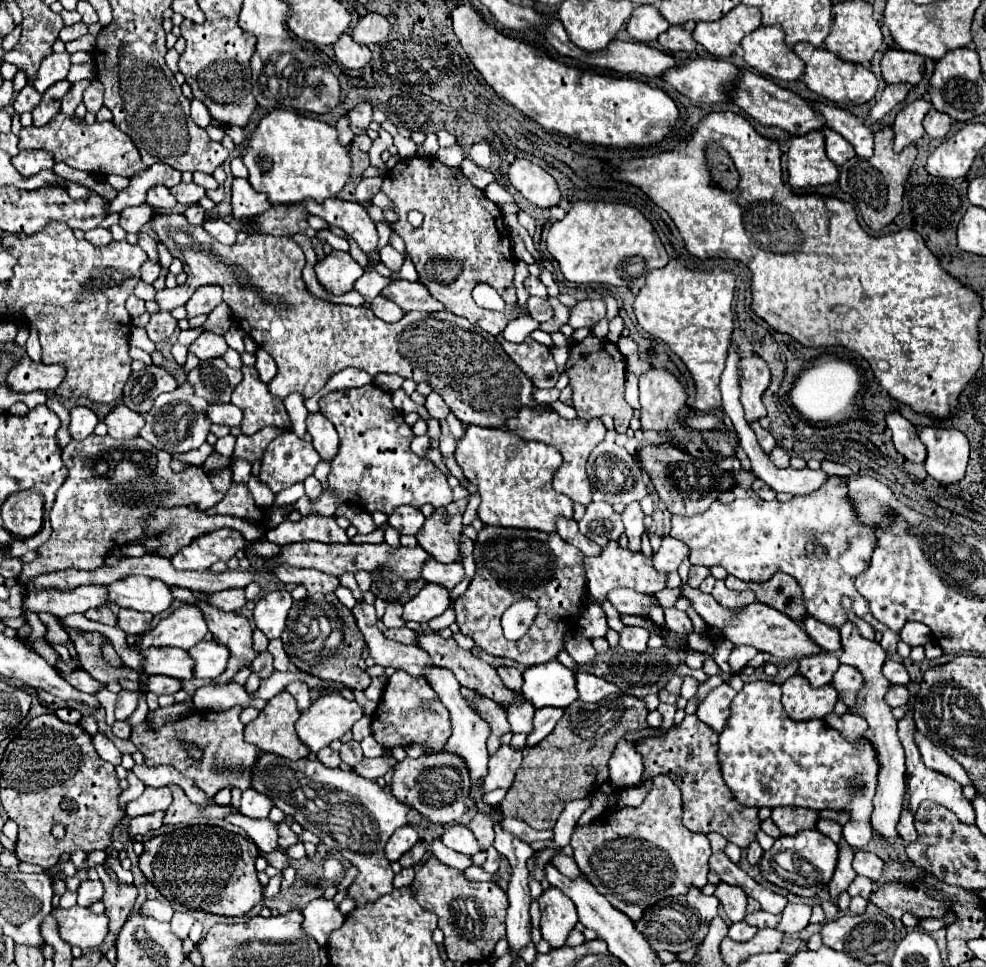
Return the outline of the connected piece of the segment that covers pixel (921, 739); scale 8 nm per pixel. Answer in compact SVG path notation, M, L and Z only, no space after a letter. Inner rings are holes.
M920 731L914 733L914 741L916 741L916 747L918 747L918 751L922 755L922 761L924 761L924 765L928 769L944 773L944 775L952 777L954 781L958 781L960 785L968 785L970 783L970 777L966 775L966 769L962 769L962 765L958 761L954 761L942 747L934 745Z

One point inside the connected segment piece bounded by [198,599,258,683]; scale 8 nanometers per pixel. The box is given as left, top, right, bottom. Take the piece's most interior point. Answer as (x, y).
(231, 629)

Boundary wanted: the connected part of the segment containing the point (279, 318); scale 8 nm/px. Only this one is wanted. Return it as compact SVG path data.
M152 209L150 227L158 235L158 241L170 251L170 255L184 263L184 273L187 275L183 285L158 291L154 301L160 305L162 311L172 311L178 305L184 305L200 287L200 283L220 285L224 289L224 301L232 307L234 321L248 337L256 341L258 347L270 353L278 365L278 375L274 377L274 383L268 385L274 397L284 399L286 395L300 391L308 399L318 393L334 373L346 367L356 367L364 369L370 375L396 373L404 379L414 379L416 373L426 373L426 383L444 399L444 403L462 423L476 423L482 427L504 427L504 421L508 417L514 417L518 413L518 407L522 405L532 405L536 409L548 407L538 405L532 399L534 385L530 383L530 379L526 379L526 375L522 375L520 367L514 365L514 361L506 355L494 335L488 335L486 331L474 325L458 327L456 315L450 311L410 311L398 323L388 325L378 319L368 307L332 305L328 301L312 297L300 275L300 263L306 263L306 259L302 249L292 241L292 237L252 233L248 235L246 243L226 247L214 237L210 237L202 225L190 225L180 213L166 213L158 209Z

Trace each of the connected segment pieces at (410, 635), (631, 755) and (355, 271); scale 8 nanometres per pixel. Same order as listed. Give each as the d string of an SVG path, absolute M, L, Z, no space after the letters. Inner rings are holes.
M400 627L400 629L386 629L384 635L392 641L398 641L398 643L414 643L416 631L408 629L408 627Z
M618 741L612 757L610 757L610 781L622 787L636 787L642 779L642 757L634 751L636 743Z
M332 251L322 261L316 263L318 283L334 295L344 295L352 291L354 283L364 275L364 269L344 251Z

